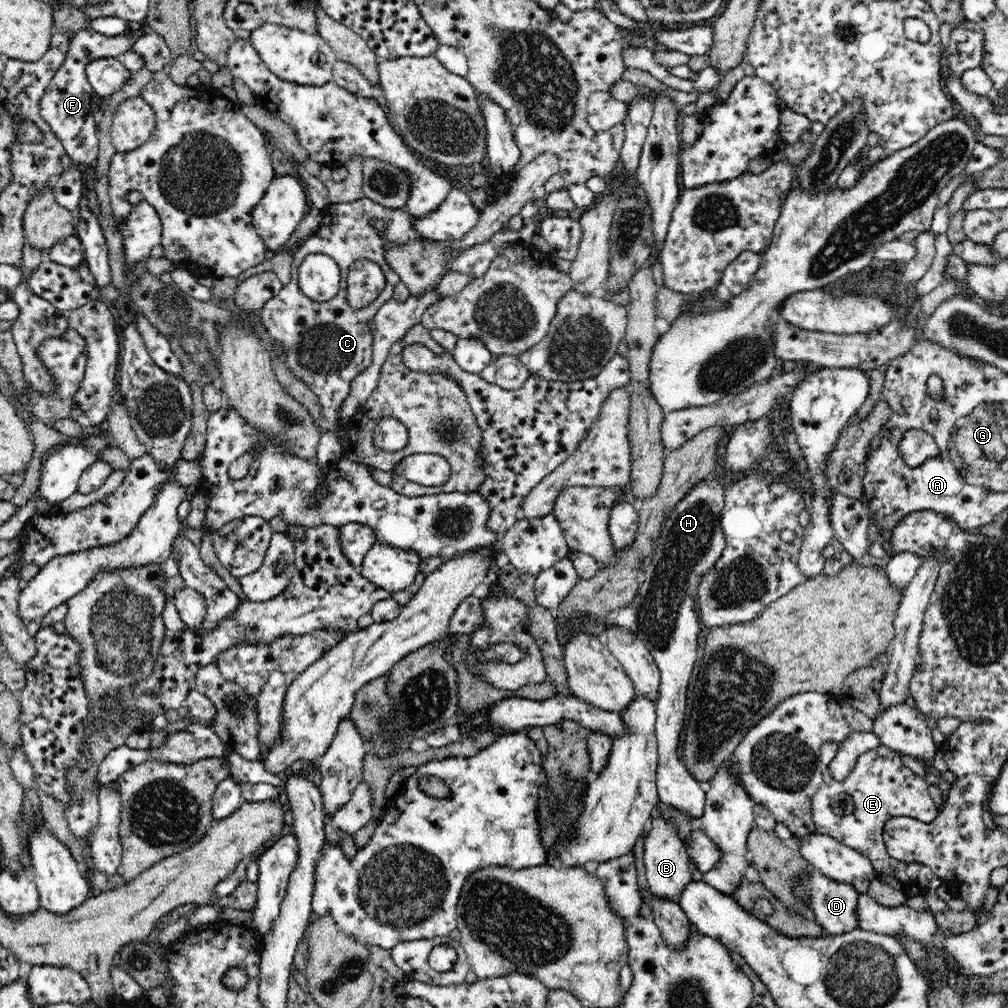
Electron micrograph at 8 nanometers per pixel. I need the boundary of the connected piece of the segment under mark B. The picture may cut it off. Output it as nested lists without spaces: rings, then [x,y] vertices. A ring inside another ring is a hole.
[[[658,806],[655,807],[655,810],[653,811],[653,814],[649,820],[648,828],[647,828],[649,834],[647,835],[647,838],[646,838],[646,841],[644,844],[643,861],[644,861],[644,865],[646,868],[646,874],[645,874],[646,880],[648,882],[648,886],[649,886],[649,890],[650,890],[651,894],[653,896],[655,896],[656,898],[669,898],[670,900],[677,900],[678,896],[680,896],[680,894],[682,894],[682,890],[684,890],[684,888],[686,888],[686,886],[688,886],[688,884],[690,884],[690,882],[692,882],[692,870],[693,870],[692,862],[688,856],[685,843],[682,841],[682,839],[680,839],[680,837],[678,837],[678,829],[668,820],[667,814],[660,815],[660,813],[658,813],[658,811],[656,811],[656,808],[658,808]]]

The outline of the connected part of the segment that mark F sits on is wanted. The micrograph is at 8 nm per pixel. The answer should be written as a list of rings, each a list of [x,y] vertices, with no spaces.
[[[131,26],[120,36],[104,36],[94,28],[83,29],[72,36],[64,62],[54,73],[44,96],[40,98],[39,113],[63,144],[64,150],[71,159],[80,164],[90,164],[97,160],[98,138],[96,137],[96,122],[94,112],[97,110],[101,98],[94,93],[93,86],[86,76],[86,64],[100,58],[120,56],[123,52],[131,50],[135,40],[140,38],[136,28]]]

